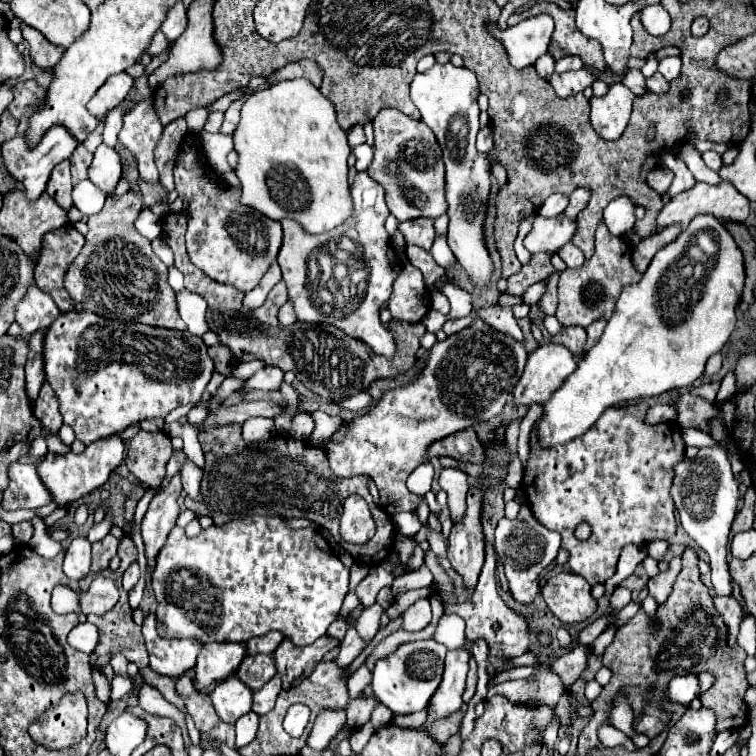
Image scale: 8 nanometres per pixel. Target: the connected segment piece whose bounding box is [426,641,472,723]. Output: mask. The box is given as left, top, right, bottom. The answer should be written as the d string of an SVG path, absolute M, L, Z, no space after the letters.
M468 641L466 647L462 647L462 649L448 651L444 677L442 677L438 691L434 693L434 697L430 701L430 707L428 707L430 715L428 715L426 723L442 719L460 709L462 693L464 693L464 685L466 685L470 649L472 649L472 641Z

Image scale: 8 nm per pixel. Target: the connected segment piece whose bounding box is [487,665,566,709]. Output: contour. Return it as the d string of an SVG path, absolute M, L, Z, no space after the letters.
M538 667L534 675L522 681L504 681L488 689L487 698L502 695L514 705L528 707L556 707L560 695L566 691L566 685L558 679L558 675L550 667Z

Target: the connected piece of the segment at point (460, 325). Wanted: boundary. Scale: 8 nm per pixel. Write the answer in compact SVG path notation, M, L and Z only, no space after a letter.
M464 317L464 319L448 319L448 321L444 323L442 331L444 331L446 335L452 335L452 333L462 331L462 329L464 329L464 327L468 327L470 323L472 323L472 317Z

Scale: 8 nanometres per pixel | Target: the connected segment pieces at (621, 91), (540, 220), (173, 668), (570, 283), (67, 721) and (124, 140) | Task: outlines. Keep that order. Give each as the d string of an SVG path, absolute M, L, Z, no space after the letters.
M622 83L612 85L604 97L592 97L590 119L594 131L610 141L620 137L620 133L624 133L628 125L632 113L632 101L634 93L626 89Z
M564 213L556 217L536 217L532 231L524 239L530 253L556 253L562 245L572 241L576 233L576 221Z
M148 615L144 619L142 633L150 655L150 669L158 675L176 679L196 665L196 657L202 649L198 641L162 641L162 637L156 633L154 615Z
M600 223L596 231L596 253L592 259L586 259L582 267L574 271L564 271L558 279L558 307L554 317L564 325L580 325L588 327L596 319L608 319L612 315L612 309L616 305L616 299L622 291L622 287L632 285L640 281L640 273L632 267L630 259L632 247L624 245L620 237L614 237L608 233L608 227Z
M80 691L66 693L60 705L46 709L30 727L34 741L48 749L64 749L76 745L86 735L88 707Z
M142 101L132 113L124 116L118 141L136 157L138 171L148 181L158 181L159 173L154 165L154 147L162 135L162 123L156 117L152 101Z

